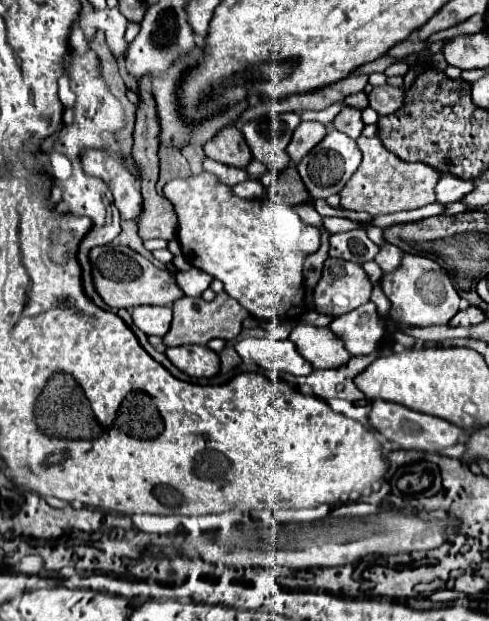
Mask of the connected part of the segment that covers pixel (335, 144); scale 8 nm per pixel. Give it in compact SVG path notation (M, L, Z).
M331 131L317 147L313 147L303 157L303 161L297 165L297 171L313 199L319 199L319 197L327 199L345 187L345 183L351 179L351 175L357 171L359 165L361 165L361 151L357 149L357 141L351 137L345 137L345 133L341 131Z

